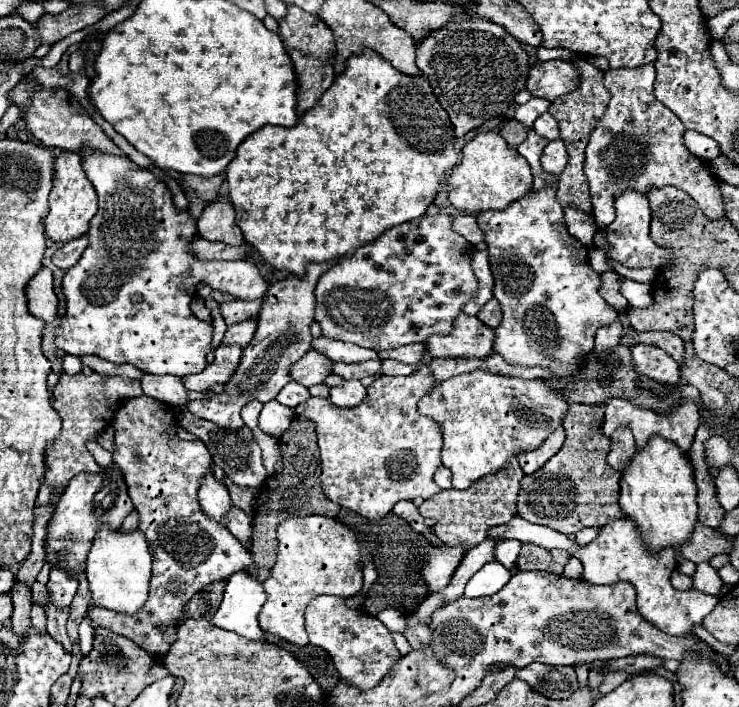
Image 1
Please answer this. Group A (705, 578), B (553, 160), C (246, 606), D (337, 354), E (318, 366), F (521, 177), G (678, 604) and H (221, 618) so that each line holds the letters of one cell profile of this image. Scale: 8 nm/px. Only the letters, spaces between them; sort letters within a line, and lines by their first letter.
A
B
C H
D
E
F
G

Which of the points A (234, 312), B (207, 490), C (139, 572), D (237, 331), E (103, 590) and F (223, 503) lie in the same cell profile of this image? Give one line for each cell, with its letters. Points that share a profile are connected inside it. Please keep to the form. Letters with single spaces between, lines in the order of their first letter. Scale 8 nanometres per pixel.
A
B F
C E
D

